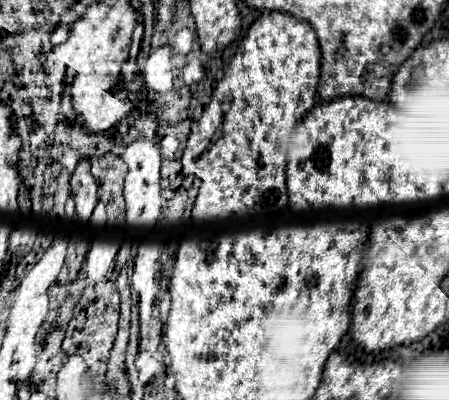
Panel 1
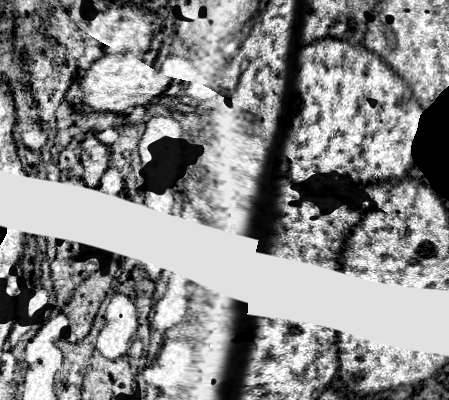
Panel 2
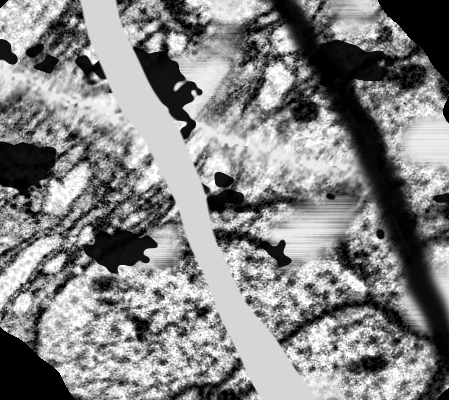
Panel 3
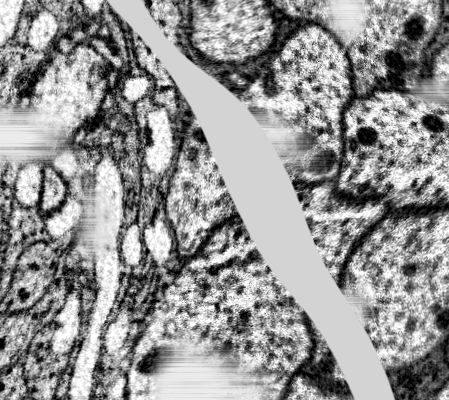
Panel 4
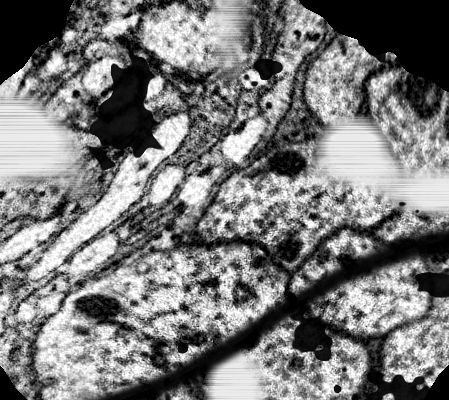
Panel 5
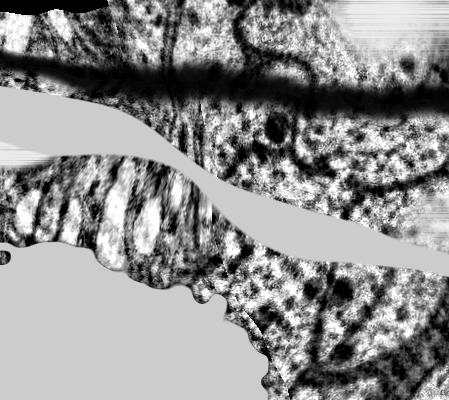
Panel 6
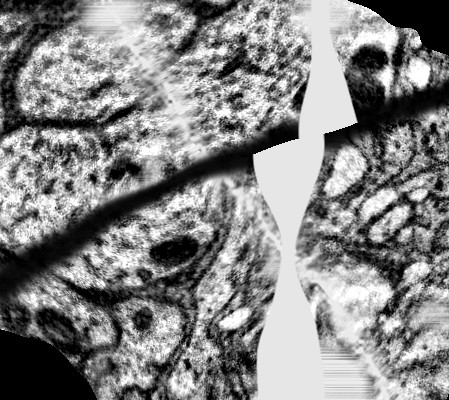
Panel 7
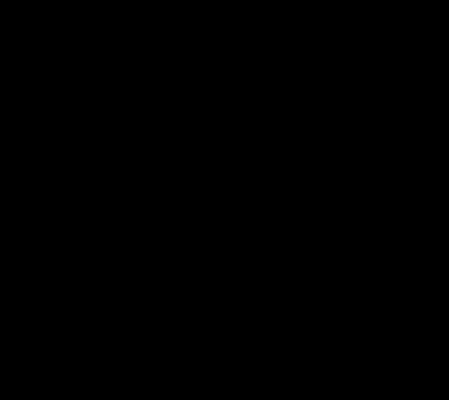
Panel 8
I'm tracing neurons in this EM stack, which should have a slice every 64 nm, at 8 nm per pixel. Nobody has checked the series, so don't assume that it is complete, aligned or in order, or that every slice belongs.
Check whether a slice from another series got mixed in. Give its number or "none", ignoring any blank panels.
none

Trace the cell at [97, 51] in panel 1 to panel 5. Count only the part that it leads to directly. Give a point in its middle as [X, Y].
[187, 39]

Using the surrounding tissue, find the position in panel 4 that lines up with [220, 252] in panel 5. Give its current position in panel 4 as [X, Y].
[205, 256]

